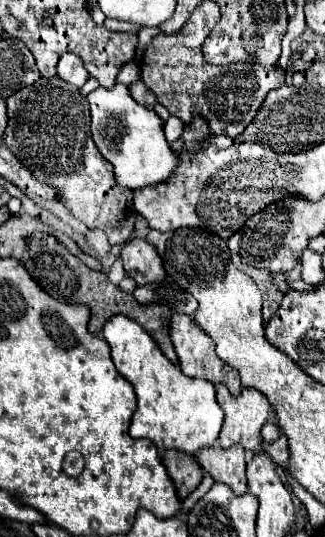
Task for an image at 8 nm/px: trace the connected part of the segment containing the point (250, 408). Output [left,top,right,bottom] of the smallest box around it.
[216,384,289,454]

